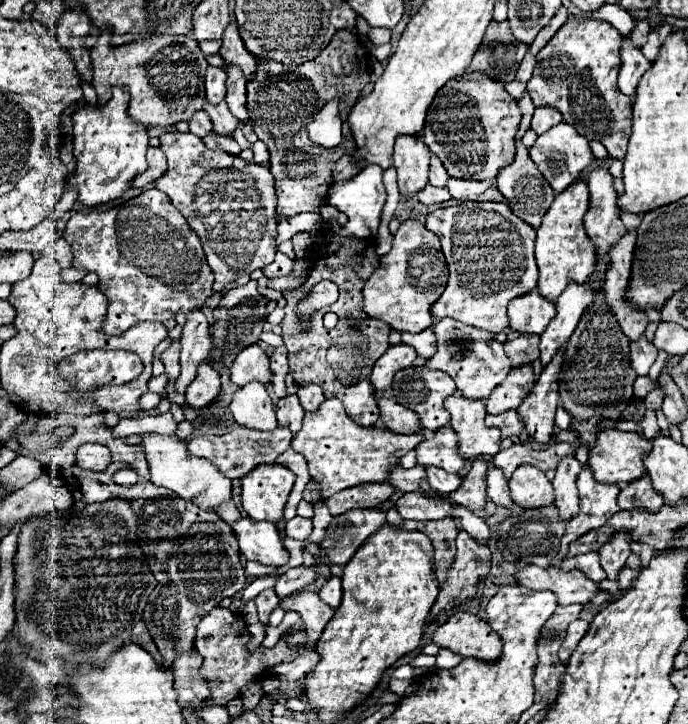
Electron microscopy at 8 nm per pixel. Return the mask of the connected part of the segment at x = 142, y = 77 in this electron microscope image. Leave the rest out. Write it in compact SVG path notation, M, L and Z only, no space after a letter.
M151 34L121 46L97 44L91 48L91 60L91 84L97 90L99 104L109 98L107 86L129 86L129 114L145 126L173 126L179 120L189 120L191 114L201 110L205 98L205 66L209 64L191 36Z

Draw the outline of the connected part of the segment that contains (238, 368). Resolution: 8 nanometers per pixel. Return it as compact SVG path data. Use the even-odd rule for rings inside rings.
M247 346L243 348L237 358L231 364L231 380L237 386L245 386L245 382L259 380L259 382L271 382L271 370L269 370L269 358L259 346Z

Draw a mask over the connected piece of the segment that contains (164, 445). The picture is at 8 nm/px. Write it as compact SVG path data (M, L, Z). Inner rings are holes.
M147 434L143 436L143 452L149 462L151 470L151 484L163 486L173 490L179 498L203 508L203 510L215 510L223 502L231 500L231 480L225 478L211 462L205 462L205 458L197 458L187 454L185 444L171 436L159 436L159 434Z

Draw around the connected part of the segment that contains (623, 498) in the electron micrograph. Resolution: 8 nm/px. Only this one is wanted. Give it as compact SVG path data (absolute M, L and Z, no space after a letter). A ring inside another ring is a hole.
M643 474L641 478L629 482L621 492L619 492L619 508L635 508L635 506L643 506L649 512L657 512L663 504L665 498L653 490L651 482L649 482L649 474Z

